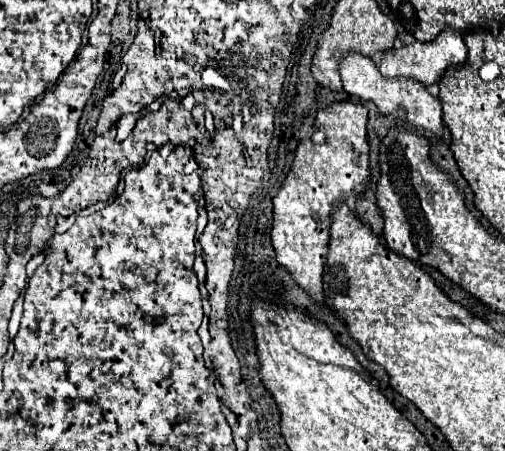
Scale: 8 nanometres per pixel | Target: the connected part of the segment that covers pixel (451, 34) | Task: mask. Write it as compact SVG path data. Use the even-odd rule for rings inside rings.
M445 28L443 32L439 32L439 36L431 42L419 42L413 40L409 44L403 44L401 48L391 48L387 52L381 54L381 64L379 70L385 76L413 76L419 82L423 82L427 88L439 82L439 76L451 68L451 66L459 66L463 64L467 58L467 46L463 42L463 34L455 28Z

